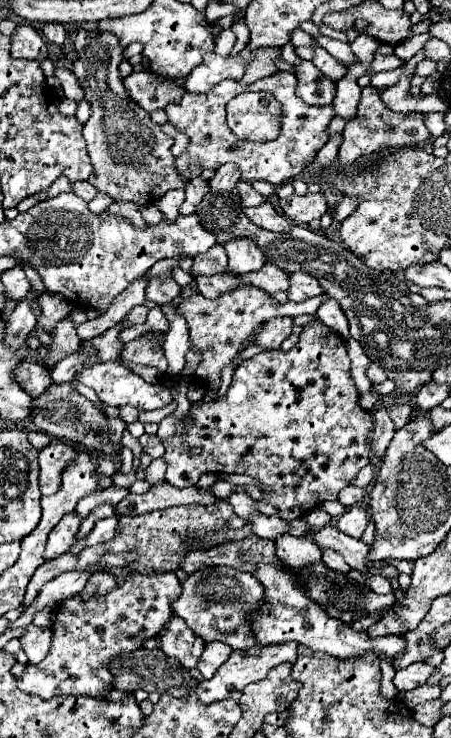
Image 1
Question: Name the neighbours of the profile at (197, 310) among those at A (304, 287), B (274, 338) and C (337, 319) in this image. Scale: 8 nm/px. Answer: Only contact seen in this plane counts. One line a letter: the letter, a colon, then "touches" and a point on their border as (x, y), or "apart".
A: touches (306, 299)
B: touches (269, 320)
C: touches (320, 305)

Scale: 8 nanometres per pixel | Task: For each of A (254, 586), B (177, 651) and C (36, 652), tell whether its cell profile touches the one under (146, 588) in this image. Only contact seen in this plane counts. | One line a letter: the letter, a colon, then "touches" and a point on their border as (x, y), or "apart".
A: touches (176, 598)
B: touches (166, 627)
C: touches (48, 651)

